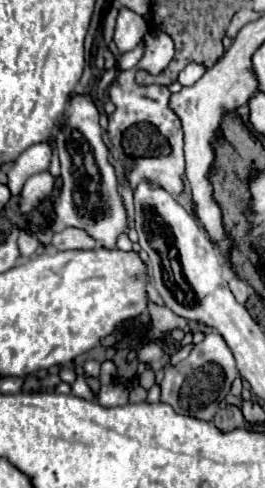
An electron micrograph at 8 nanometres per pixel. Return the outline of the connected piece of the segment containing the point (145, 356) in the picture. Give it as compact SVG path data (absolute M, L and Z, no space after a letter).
M157 342L145 344L145 346L139 350L137 358L139 358L139 362L145 362L147 368L153 370L153 372L159 372L161 368L165 368L165 366L169 364L169 354L167 354L167 352L161 348L161 344L157 344Z

